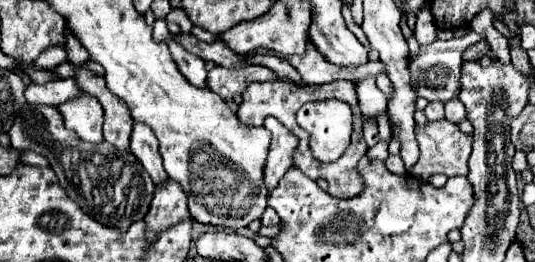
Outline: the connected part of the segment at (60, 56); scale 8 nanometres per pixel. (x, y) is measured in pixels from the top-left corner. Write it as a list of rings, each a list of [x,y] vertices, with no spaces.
[[[54,46],[54,48],[48,48],[44,54],[38,56],[38,60],[34,62],[34,68],[40,68],[40,70],[54,70],[58,64],[64,64],[64,62],[68,62],[66,48]]]

